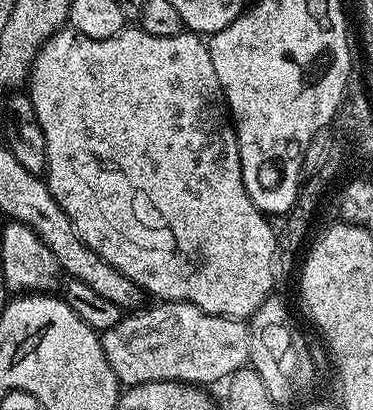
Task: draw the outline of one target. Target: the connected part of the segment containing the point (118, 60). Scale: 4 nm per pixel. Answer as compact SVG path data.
M65 28L55 34L38 52L38 56L32 65L31 75L26 83L26 93L34 104L34 112L38 116L38 124L42 124L42 136L46 136L46 160L48 161L46 181L48 187L54 196L54 200L58 200L60 210L70 220L74 232L85 244L90 248L94 248L94 252L98 252L98 256L102 260L106 260L106 264L118 268L118 272L122 272L122 276L126 276L134 284L138 284L145 295L153 294L153 299L166 302L189 302L198 308L202 308L202 312L217 314L223 318L247 320L252 317L252 313L273 293L272 281L276 278L276 256L278 257L276 230L273 224L271 226L268 223L271 221L265 214L250 200L250 196L246 192L246 184L242 184L242 164L240 163L240 149L236 139L236 127L228 113L222 88L218 84L218 75L214 72L214 60L210 60L207 41L201 35L181 32L174 36L150 36L139 28L133 28L133 30L125 28L106 40L90 40L90 36L82 36L74 29Z

